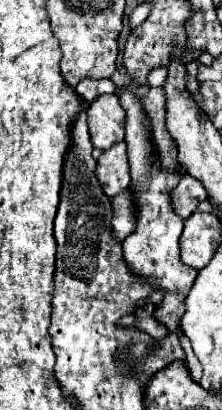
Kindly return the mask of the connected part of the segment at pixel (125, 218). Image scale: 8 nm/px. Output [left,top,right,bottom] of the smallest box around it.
[113,194,135,240]

